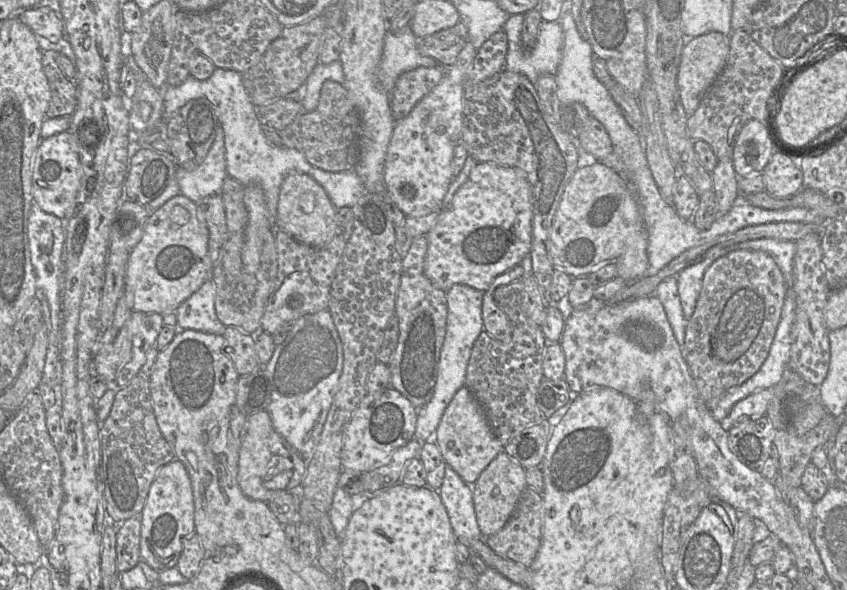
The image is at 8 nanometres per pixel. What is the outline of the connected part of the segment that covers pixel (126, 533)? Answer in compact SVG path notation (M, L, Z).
M135 516L124 520L117 527L116 534L116 568L118 573L125 572L136 566L140 558L140 517Z

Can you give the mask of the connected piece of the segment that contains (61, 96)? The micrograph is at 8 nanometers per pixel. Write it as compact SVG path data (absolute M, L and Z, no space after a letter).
M48 50L43 53L42 66L51 90L51 100L46 110L46 118L71 116L77 107L77 86L66 78L57 64L58 52Z

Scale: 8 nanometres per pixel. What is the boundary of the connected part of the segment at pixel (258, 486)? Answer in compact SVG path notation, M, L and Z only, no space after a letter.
M267 410L247 416L246 434L239 449L237 474L238 485L246 497L267 503L277 495L289 493L302 484L306 468L307 460L277 433Z

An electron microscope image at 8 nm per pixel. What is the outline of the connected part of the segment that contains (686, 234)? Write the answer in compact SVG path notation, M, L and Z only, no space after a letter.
M570 11L567 12L562 12L561 16L559 16L559 19L557 20L562 27L562 31L563 31L563 41L562 41L562 55L561 55L561 60L560 63L558 65L557 68L557 72L555 74L555 78L556 78L556 84L557 84L557 96L559 98L559 101L561 102L562 105L567 105L567 104L571 104L574 102L578 102L581 103L585 106L585 108L588 110L589 114L596 118L599 122L601 122L604 126L604 128L606 129L608 135L610 136L610 139L612 141L612 145L613 145L613 152L610 156L608 156L606 159L604 159L603 161L598 161L598 162L603 162L606 165L610 166L611 168L613 168L614 170L616 170L617 172L619 172L620 174L622 174L625 179L627 180L629 186L631 187L631 190L634 192L636 199L640 205L641 208L641 213L642 213L642 217L645 223L645 226L647 228L648 231L648 247L647 247L647 253L648 253L648 261L649 261L649 268L648 268L648 272L647 275L652 275L657 273L658 271L660 271L661 269L663 269L664 267L666 267L673 259L675 259L676 257L678 257L680 254L682 254L683 252L685 252L686 250L693 248L693 247L697 247L700 246L702 244L708 243L710 241L715 240L716 238L723 236L723 235L727 235L727 234L731 234L734 233L736 231L739 231L745 227L748 226L754 226L754 225L760 225L760 224L765 224L765 223L771 223L771 222L799 222L799 223L805 223L805 224L814 224L815 226L824 226L826 224L826 222L828 221L822 214L811 210L811 209L806 209L806 208L789 208L789 209L782 209L782 210L767 210L767 209L763 209L760 207L756 207L753 206L752 204L750 204L747 200L746 197L743 195L740 195L739 200L733 205L733 207L725 214L723 215L719 215L717 217L717 219L713 222L713 224L710 226L710 228L706 229L706 230L700 230L698 229L692 222L692 220L687 220L687 219L683 219L681 218L678 213L676 212L675 208L673 207L673 205L671 204L671 202L667 201L660 193L658 186L653 178L653 175L651 173L647 158L646 158L646 154L642 148L641 145L641 138L638 134L638 132L636 132L635 130L633 130L633 128L627 123L624 115L622 114L620 108L618 107L618 105L615 103L615 101L613 100L612 96L610 95L608 89L597 79L597 77L595 76L594 72L593 72L593 60L594 60L594 54L592 51L592 47L589 43L589 39L588 41L585 41L579 34L579 31L577 29L577 26L573 20L573 17L570 13Z

